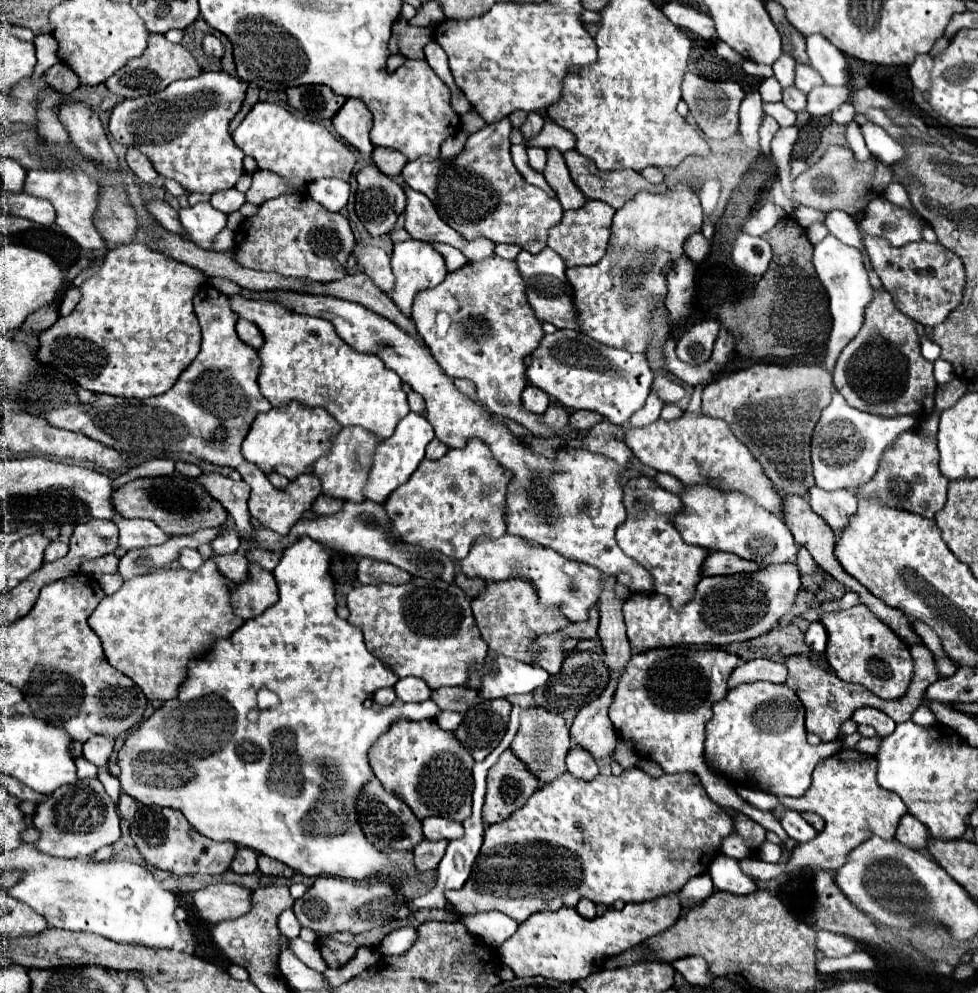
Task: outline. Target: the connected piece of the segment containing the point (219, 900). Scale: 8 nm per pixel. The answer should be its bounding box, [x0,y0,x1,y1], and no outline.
[194,884,252,924]

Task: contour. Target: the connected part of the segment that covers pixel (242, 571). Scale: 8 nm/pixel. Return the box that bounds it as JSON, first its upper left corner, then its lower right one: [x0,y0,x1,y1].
[216,552,248,582]

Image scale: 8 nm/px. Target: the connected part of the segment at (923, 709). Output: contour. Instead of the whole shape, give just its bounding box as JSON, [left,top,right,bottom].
[912,706,936,726]

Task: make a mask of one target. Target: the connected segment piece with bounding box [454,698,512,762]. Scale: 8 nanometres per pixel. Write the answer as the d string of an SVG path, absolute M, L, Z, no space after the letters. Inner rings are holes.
M506 698L496 700L484 700L472 710L466 712L462 726L454 732L468 750L472 750L472 756L476 762L484 760L500 742L504 736L504 730L510 720L512 704Z

